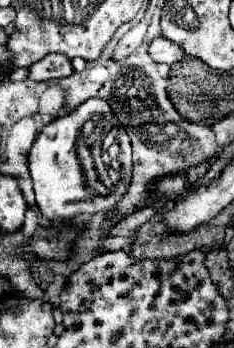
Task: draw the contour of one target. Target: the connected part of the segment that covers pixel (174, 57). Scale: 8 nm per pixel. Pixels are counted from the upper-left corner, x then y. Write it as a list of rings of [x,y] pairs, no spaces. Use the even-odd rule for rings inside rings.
[[[154,38],[148,46],[148,54],[154,62],[164,62],[164,64],[176,64],[184,56],[182,48],[178,48],[178,44],[166,38]]]

